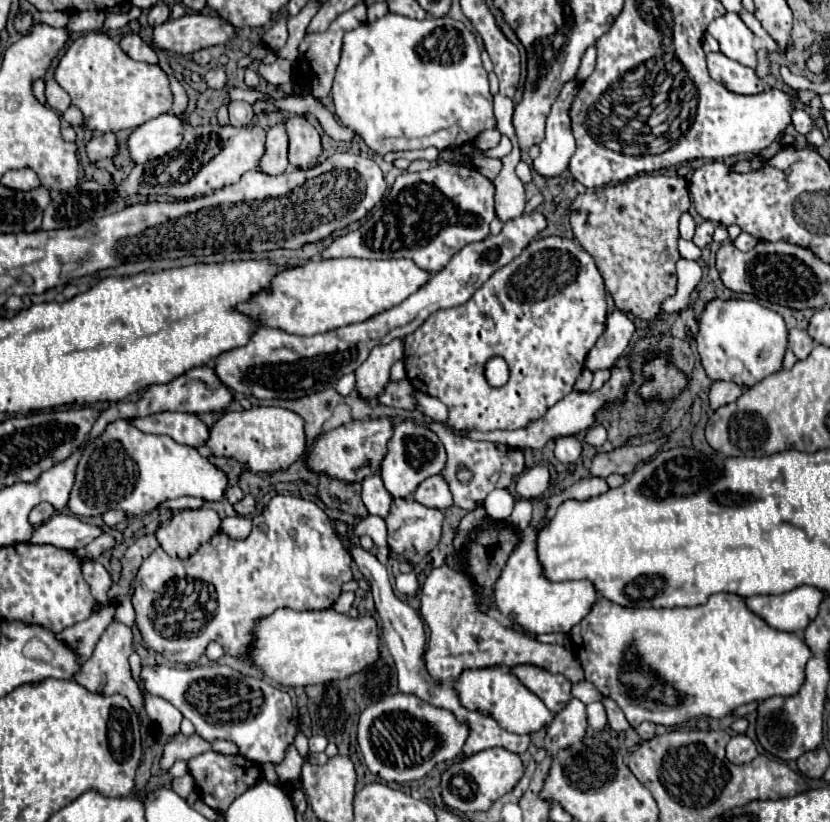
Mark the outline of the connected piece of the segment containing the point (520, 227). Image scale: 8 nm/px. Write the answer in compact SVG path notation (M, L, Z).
M540 213L522 215L504 223L500 235L490 235L484 241L468 243L464 249L460 249L460 253L456 253L456 257L452 257L452 261L442 271L432 275L432 281L428 281L428 285L418 289L400 305L362 323L354 323L312 337L290 335L274 327L260 327L252 335L248 345L222 353L218 357L216 373L224 381L224 385L232 389L232 393L254 395L258 399L298 399L324 389L334 389L336 381L342 375L356 371L376 345L384 345L396 337L404 339L406 335L416 331L432 313L466 303L496 269L508 265L514 257L518 257L522 249L544 227L546 219Z

